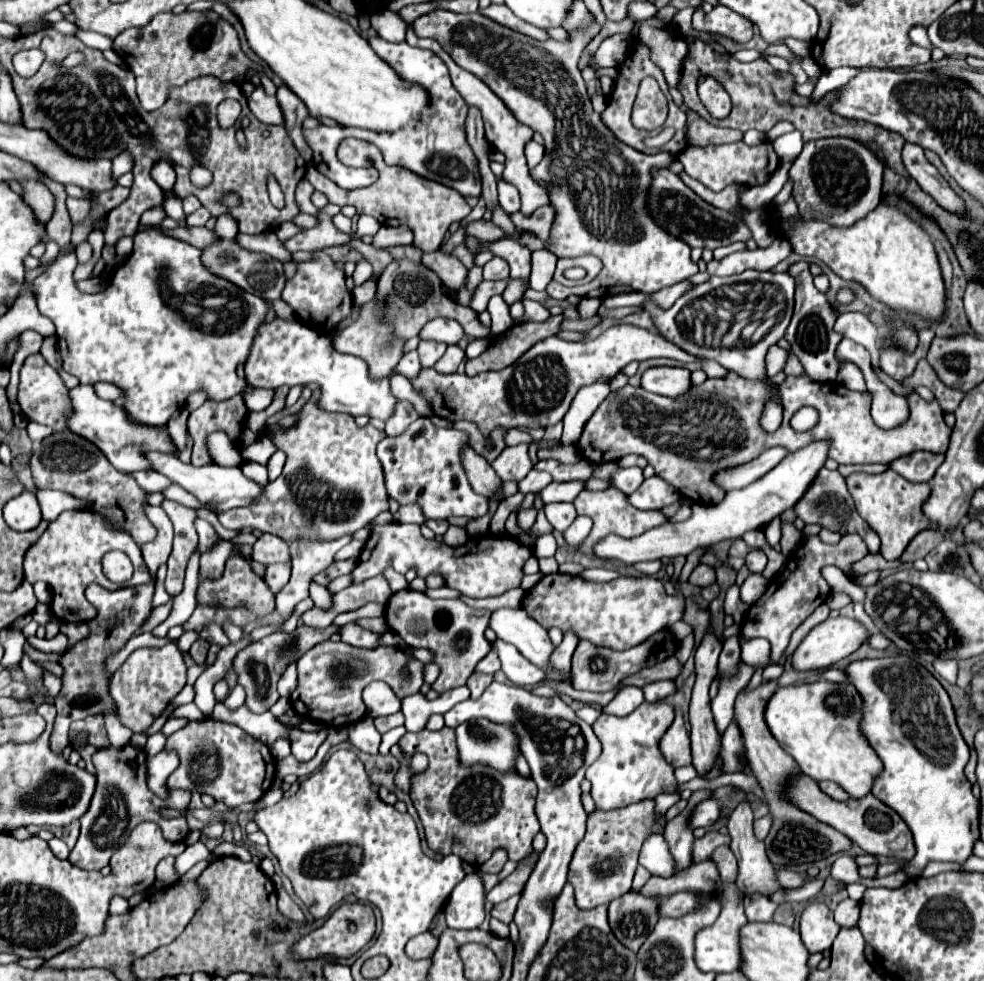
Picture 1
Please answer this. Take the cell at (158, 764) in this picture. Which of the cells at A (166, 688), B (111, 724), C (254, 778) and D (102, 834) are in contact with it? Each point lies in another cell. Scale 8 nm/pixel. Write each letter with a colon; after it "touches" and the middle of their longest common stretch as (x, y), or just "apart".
A: apart
B: apart
C: touches (179, 761)
D: touches (150, 787)

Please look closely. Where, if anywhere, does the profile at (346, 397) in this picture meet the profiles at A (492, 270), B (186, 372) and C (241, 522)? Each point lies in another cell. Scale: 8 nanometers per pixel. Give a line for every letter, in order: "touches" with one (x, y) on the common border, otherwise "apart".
A: apart
B: touches (252, 341)
C: touches (328, 411)

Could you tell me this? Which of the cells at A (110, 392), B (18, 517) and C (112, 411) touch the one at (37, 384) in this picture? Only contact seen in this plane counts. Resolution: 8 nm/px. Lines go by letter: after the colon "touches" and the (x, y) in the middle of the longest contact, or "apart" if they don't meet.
A: apart
B: apart
C: touches (68, 399)

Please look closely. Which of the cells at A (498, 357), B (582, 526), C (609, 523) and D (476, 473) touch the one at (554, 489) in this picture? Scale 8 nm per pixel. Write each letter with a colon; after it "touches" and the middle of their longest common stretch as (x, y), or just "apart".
A: apart
B: apart
C: touches (577, 494)
D: apart

